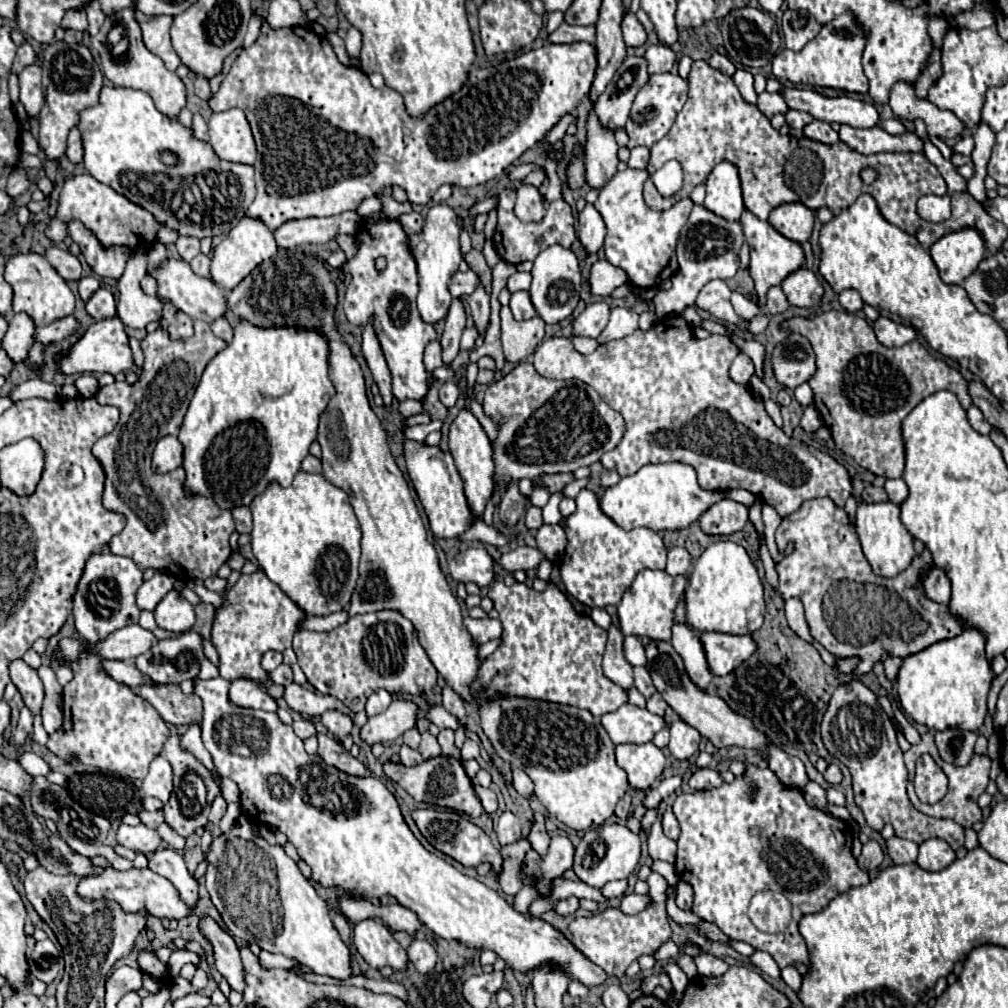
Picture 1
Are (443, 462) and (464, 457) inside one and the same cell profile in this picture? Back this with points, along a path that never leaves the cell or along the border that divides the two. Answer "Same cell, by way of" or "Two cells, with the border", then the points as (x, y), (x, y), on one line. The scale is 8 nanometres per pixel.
Two cells, with the border (449, 452), (451, 452), (451, 455), (455, 460), (456, 468), (459, 470), (459, 473), (463, 478), (466, 500), (470, 505), (475, 520)

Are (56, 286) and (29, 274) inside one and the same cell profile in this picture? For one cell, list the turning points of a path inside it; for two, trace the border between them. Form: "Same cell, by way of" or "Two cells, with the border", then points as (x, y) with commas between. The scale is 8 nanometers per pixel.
Same cell, by way of (42, 285)

